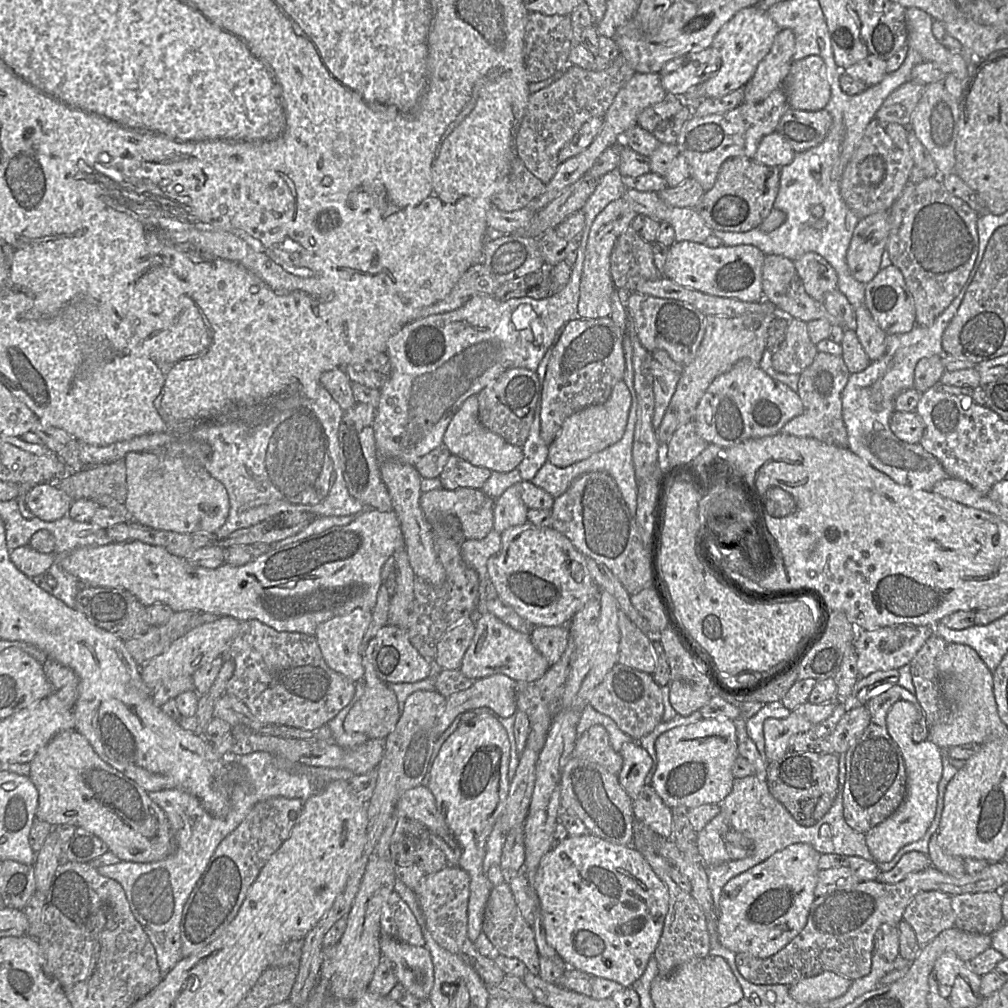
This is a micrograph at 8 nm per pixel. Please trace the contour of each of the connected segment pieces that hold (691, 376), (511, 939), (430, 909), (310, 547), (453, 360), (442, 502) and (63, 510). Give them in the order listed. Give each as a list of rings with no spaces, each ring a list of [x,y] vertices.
[[[748,314],[739,317],[705,316],[705,333],[697,353],[681,372],[662,422],[655,430],[660,444],[667,444],[680,426],[693,419],[700,399],[715,378],[729,371],[742,359],[748,359],[759,365],[766,349],[767,330],[774,318],[773,314]]]
[[[508,883],[494,886],[486,903],[482,932],[496,948],[499,955],[521,961],[527,972],[537,975],[540,971],[540,955],[533,928],[523,918]]]
[[[446,866],[438,872],[425,874],[414,893],[425,921],[425,928],[436,943],[472,965],[488,986],[497,986],[507,975],[493,960],[480,955],[468,937],[469,874],[459,867]]]
[[[364,508],[344,525],[335,525],[266,552],[243,565],[222,564],[216,568],[196,566],[168,552],[161,546],[142,541],[110,542],[99,546],[77,548],[64,555],[41,553],[29,545],[10,551],[10,559],[26,576],[34,578],[45,573],[54,563],[91,587],[124,589],[135,595],[145,606],[156,603],[169,605],[174,612],[204,611],[218,616],[231,616],[240,621],[258,620],[277,631],[315,635],[320,623],[346,614],[353,609],[373,609],[383,584],[381,573],[390,556],[405,547],[404,536],[394,510]]]
[[[618,168],[606,173],[585,203],[582,209],[585,227],[580,236],[580,245],[571,266],[570,279],[560,292],[543,299],[523,297],[507,301],[500,301],[494,295],[479,295],[456,310],[413,320],[388,340],[386,353],[391,371],[386,383],[379,389],[380,398],[373,424],[379,463],[381,460],[395,460],[414,465],[422,456],[443,444],[443,436],[450,421],[466,399],[477,395],[510,369],[520,367],[535,371],[544,358],[550,358],[561,329],[567,322],[580,318],[577,309],[579,286],[589,231],[597,215],[625,193],[622,178]]]
[[[459,487],[454,490],[444,488],[423,492],[420,496],[420,506],[430,524],[448,516],[455,516],[461,523],[465,540],[476,540],[485,537],[493,529],[494,499],[481,489]]]
[[[55,483],[34,485],[25,495],[25,504],[29,511],[35,517],[48,522],[66,515],[73,502]]]

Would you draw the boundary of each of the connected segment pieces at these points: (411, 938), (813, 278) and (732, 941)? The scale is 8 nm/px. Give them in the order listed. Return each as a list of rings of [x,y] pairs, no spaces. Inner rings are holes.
[[[392,893],[381,917],[382,934],[392,936],[413,946],[426,947],[422,928],[407,903]]]
[[[807,252],[794,260],[795,269],[807,294],[823,301],[827,293],[837,289],[837,274],[831,264],[816,252]]]
[[[796,843],[730,879],[724,885],[716,907],[715,935],[718,942],[735,954],[746,953],[757,958],[767,958],[791,942],[805,927],[811,904],[816,898],[820,855],[811,845]]]

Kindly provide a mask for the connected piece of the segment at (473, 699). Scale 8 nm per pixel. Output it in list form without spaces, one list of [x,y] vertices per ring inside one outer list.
[[[494,674],[475,680],[469,688],[446,698],[445,706],[434,726],[436,739],[462,713],[488,708],[498,717],[509,717],[517,710],[517,682],[504,674]]]

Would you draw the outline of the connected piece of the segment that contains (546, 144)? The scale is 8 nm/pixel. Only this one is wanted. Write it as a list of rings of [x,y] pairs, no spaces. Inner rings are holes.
[[[619,54],[610,66],[602,71],[586,70],[575,65],[569,65],[560,79],[530,95],[526,114],[516,135],[516,157],[535,177],[547,185],[560,164],[559,153],[561,149],[572,140],[581,126],[589,119],[604,117],[617,93],[635,73],[622,54]]]

